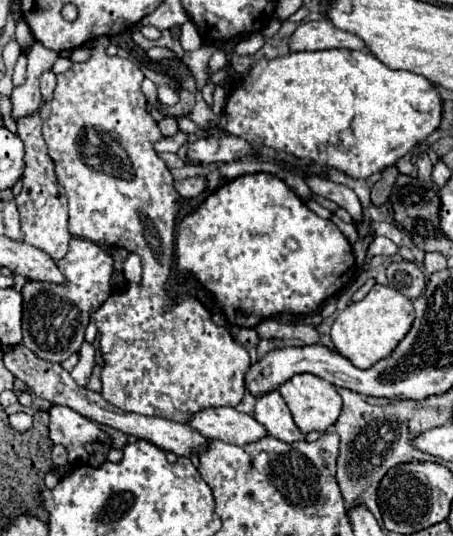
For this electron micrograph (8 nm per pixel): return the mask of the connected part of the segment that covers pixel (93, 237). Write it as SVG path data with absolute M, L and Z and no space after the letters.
M96 37L96 45L90 53L90 59L84 63L74 63L68 71L58 75L58 85L54 91L54 97L46 103L42 103L40 107L40 115L42 115L42 133L44 139L48 143L48 153L56 165L56 177L60 181L60 185L66 189L66 197L68 197L68 229L70 235L76 237L84 237L90 241L106 241L108 245L126 247L130 253L136 253L142 259L142 281L140 285L130 283L124 291L120 293L112 293L102 307L94 313L94 325L100 333L100 355L104 359L104 367L102 367L102 397L106 401L110 401L112 405L116 405L122 411L132 411L132 413L140 413L140 415L154 415L154 417L162 417L162 419L170 419L170 421L178 421L178 423L190 423L192 417L202 411L202 409L212 409L212 407L236 407L242 397L244 397L244 375L250 367L250 357L246 353L246 349L232 339L230 331L226 327L216 325L210 317L210 311L194 297L190 295L178 295L176 299L172 299L166 291L166 283L172 277L172 269L174 269L174 239L176 239L176 217L180 213L182 203L186 201L176 189L174 189L174 177L166 165L166 161L162 161L156 153L156 149L152 147L156 141L160 141L164 135L158 129L158 123L150 117L150 113L146 111L146 97L142 93L142 81L144 81L144 73L140 71L140 67L130 61L130 59L122 59L118 55L110 57L106 55L106 47L110 45L110 37Z

